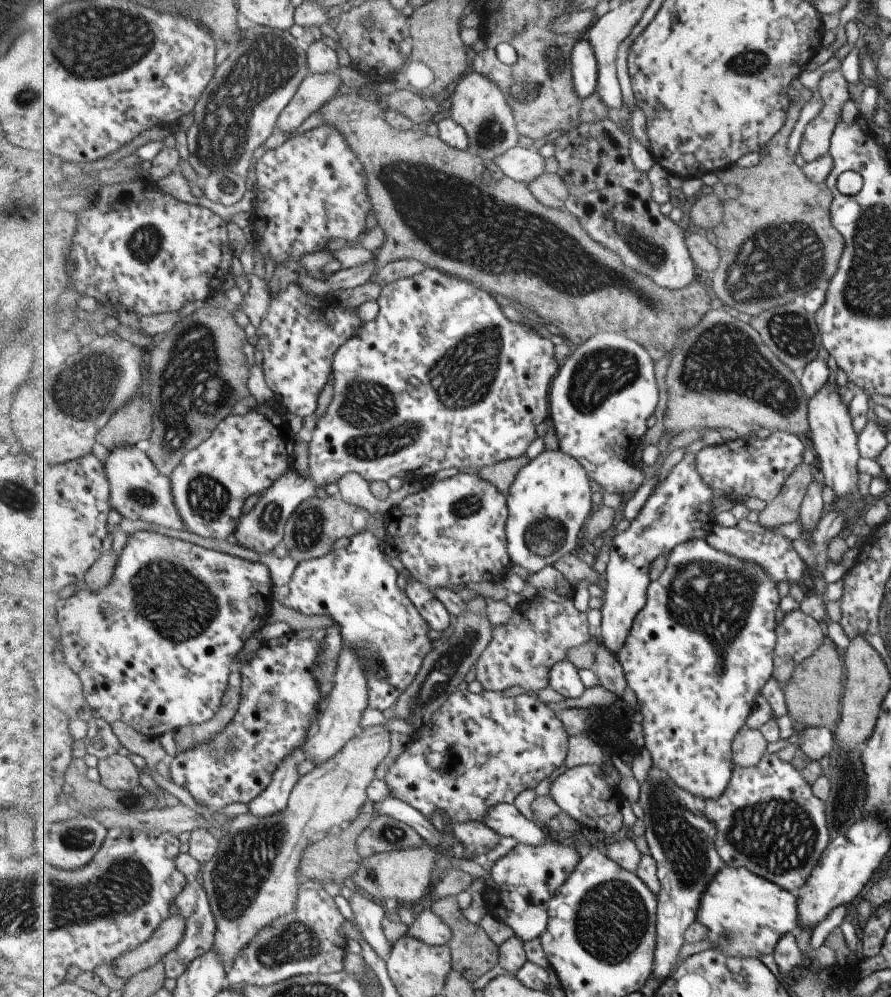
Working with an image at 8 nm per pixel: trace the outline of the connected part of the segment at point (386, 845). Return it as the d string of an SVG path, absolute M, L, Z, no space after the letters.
M378 814L371 826L359 836L357 848L361 856L371 858L379 853L425 846L426 840L409 824L387 814Z

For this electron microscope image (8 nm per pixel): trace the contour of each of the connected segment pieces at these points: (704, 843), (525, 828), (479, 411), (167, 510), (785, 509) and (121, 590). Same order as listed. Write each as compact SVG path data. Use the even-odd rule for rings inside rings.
M650 767L647 778L641 782L639 803L644 811L642 818L646 830L645 838L648 843L650 855L655 858L658 864L658 876L661 881L661 892L659 894L660 907L657 912L657 952L655 955L655 970L653 976L659 980L665 980L673 974L675 966L681 962L681 950L687 943L685 932L697 921L697 912L701 908L701 898L707 892L707 886L713 882L720 870L728 866L727 862L721 858L715 846L716 826L705 818L701 801L696 795L679 788L669 774L661 768Z
M503 803L491 808L483 822L502 837L513 836L526 845L541 846L549 840L547 828L539 828L515 804Z
M427 267L427 268L426 268L426 269L425 269L425 270L424 270L424 271L423 271L423 272L421 272L421 274L417 274L417 276L412 276L412 277L411 277L411 278L406 278L406 279L401 279L401 280L397 280L397 282L393 282L393 284L386 284L386 285L385 285L385 286L384 286L384 287L382 287L382 288L381 288L381 292L380 292L380 296L379 296L379 297L378 297L378 299L377 299L377 303L378 303L378 306L379 306L379 311L378 311L378 315L377 315L377 317L376 317L376 318L375 318L375 319L373 319L373 320L372 320L372 321L367 321L367 322L366 322L366 323L365 323L365 324L363 324L363 326L361 326L361 330L359 330L359 332L357 332L357 334L355 334L355 336L353 336L353 338L351 338L351 340L349 340L349 342L347 342L347 343L345 343L345 344L344 344L344 346L343 346L343 347L341 347L341 348L340 348L340 350L339 350L339 351L337 351L337 354L336 354L336 356L335 356L335 359L334 359L334 391L333 391L333 395L332 395L332 401L331 401L331 403L330 403L330 405L329 405L329 406L328 406L328 409L327 409L327 410L326 410L326 413L325 413L325 414L324 414L324 415L323 415L323 416L322 416L322 418L321 418L321 419L320 419L320 420L319 420L319 421L318 421L318 423L317 423L317 424L316 424L316 425L315 425L315 428L314 428L314 429L313 429L313 431L312 431L312 437L311 437L311 440L310 440L310 441L309 441L309 444L308 444L308 452L309 452L309 455L308 455L308 474L309 474L309 478L303 478L303 476L301 476L301 474L299 474L299 472L297 472L297 471L295 471L295 469L294 469L294 468L293 468L293 470L292 470L292 471L288 471L288 472L287 472L287 473L286 473L286 474L284 474L284 475L283 475L283 476L279 476L279 478L277 478L277 480L275 480L275 484L273 484L273 486L271 486L271 488L269 488L269 490L266 490L266 491L265 491L265 493L263 493L263 494L262 494L262 495L261 495L261 496L260 496L260 497L259 497L259 498L258 498L258 502L257 502L257 504L255 504L255 508L253 508L253 510L251 510L251 512L247 512L247 514L244 514L244 515L243 515L243 516L242 516L242 517L241 517L241 524L239 524L239 528L237 528L237 536L235 536L235 539L234 539L234 540L235 540L235 541L236 541L236 542L237 542L237 544L239 544L239 545L240 545L240 546L243 546L243 547L245 547L245 548L249 548L249 549L250 549L250 550L254 550L254 551L255 551L255 552L257 552L257 554L271 554L271 553L270 553L270 552L271 552L271 550L273 550L273 548L275 548L275 546L277 546L277 545L278 545L278 544L281 544L281 543L282 543L282 542L283 542L283 540L285 540L285 527L286 527L286 526L287 526L287 523L288 523L288 522L289 522L289 518L291 518L291 516L293 516L293 513L294 513L294 512L295 512L295 511L296 511L296 510L297 510L297 509L298 509L298 508L299 508L299 507L300 507L300 506L301 506L301 505L302 505L302 504L303 504L303 503L304 503L304 502L305 502L305 501L307 501L307 500L311 500L311 498L313 498L313 497L315 497L315 496L317 496L317 490L319 490L319 488L321 488L321 486L322 486L322 487L323 487L323 486L327 486L327 484L335 484L335 483L338 483L338 482L339 482L339 480L341 480L341 478L343 478L343 476L345 476L345 475L348 475L348 474L351 474L351 473L353 473L353 472L357 472L357 474L361 474L361 476L364 476L364 477L365 477L365 480L368 480L368 481L369 481L369 482L370 482L370 483L372 483L372 482L373 482L373 481L385 481L385 482L386 482L386 481L387 481L387 480L389 480L389 478L393 478L393 476L397 476L397 477L398 477L398 478L400 478L400 479L402 479L402 480L403 480L403 482L407 482L407 481L415 481L415 480L424 480L424 481L426 481L426 482L430 482L430 479L431 479L431 477L432 477L432 476L433 476L433 474L437 474L437 472L441 472L441 470L444 470L444 472L445 472L445 468L446 468L446 469L449 469L449 470L451 470L451 471L453 471L453 470L456 470L456 469L457 469L457 468L469 468L469 470L475 470L475 468L476 468L476 469L480 469L480 468L489 468L489 466L495 466L495 464L501 464L501 462L507 462L507 460L511 460L511 459L512 459L512 458L519 458L519 456L523 456L523 455L526 455L526 454L527 454L527 453L526 453L526 452L527 452L527 448L529 448L529 446L531 446L531 443L532 443L532 442L533 442L533 440L535 440L535 439L536 439L536 438L537 438L537 426L539 426L539 424L541 424L541 422L547 422L547 421L549 421L549 420L550 420L550 419L549 419L549 417L550 417L550 402L549 402L549 391L550 391L550 388L551 388L551 387L552 387L552 382L553 382L553 377L554 377L554 376L557 376L557 372L559 372L559 371L560 371L560 366L559 366L559 364L558 364L558 363L557 363L557 360L555 360L555 359L554 359L554 355L553 355L553 346L554 346L554 345L553 345L553 342L551 342L551 340L550 340L550 339L547 339L547 338L544 338L544 337L543 337L543 336L542 336L542 335L539 335L539 334L538 334L538 333L537 333L537 332L536 332L536 330L535 330L535 329L534 329L534 328L533 328L533 327L534 327L534 324L535 324L535 323L536 323L536 320L533 320L533 319L531 319L531 318L530 318L530 322L529 322L529 323L527 323L527 324L526 324L526 323L525 323L525 322L524 322L524 323L523 323L523 322L518 322L518 323L515 323L515 322L513 322L513 321L511 321L511 320L509 320L509 319L508 319L508 318L507 318L507 316L505 316L505 314L503 314L503 310L501 310L501 305L502 305L502 307L503 307L503 304L505 304L505 303L501 303L501 302L500 302L500 306L499 306L499 304L498 304L498 303L497 303L497 300L495 300L495 298L494 298L494 296L493 296L493 294L491 294L491 293L490 293L490 292L489 292L489 291L488 291L488 290L485 290L485 289L484 289L484 287L479 287L479 286L477 286L477 285L475 285L475 284L473 284L473 283L472 283L472 282L469 282L469 281L468 281L468 280L465 280L465 279L462 279L462 278L459 278L459 277L456 277L456 276L453 276L453 275L450 275L450 274L447 274L447 273L445 273L445 272L443 272L443 271L441 271L441 270L439 270L439 269L432 269L432 268L431 268L431 267Z
M119 446L111 450L105 462L110 482L112 510L120 514L119 518L143 520L151 524L160 524L175 530L184 530L183 518L176 507L172 480L157 468L147 452L135 446Z
M805 463L799 464L793 476L789 476L788 483L781 490L781 494L760 512L759 523L763 527L775 528L800 519L801 503L812 479L813 468L809 466Z
M135 531L128 536L126 545L118 558L118 565L115 568L112 581L99 592L93 592L86 587L79 587L68 593L56 595L60 603L57 618L61 626L61 642L63 642L63 652L65 652L65 662L67 666L77 673L83 682L85 698L97 716L104 718L107 723L125 722L144 736L149 738L161 738L163 734L171 732L175 735L184 731L187 726L203 724L209 722L224 703L224 696L230 687L229 674L231 665L239 650L245 646L245 642L253 637L264 624L269 621L269 608L273 602L275 587L271 570L258 562L251 562L237 556L231 556L217 550L207 550L203 546L191 544L180 539L171 538L158 534L157 532Z

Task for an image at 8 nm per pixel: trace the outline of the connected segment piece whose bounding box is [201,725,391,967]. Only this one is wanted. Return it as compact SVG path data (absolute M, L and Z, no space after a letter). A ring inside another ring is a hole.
M373 725L372 727L363 728L363 732L360 732L355 738L349 740L349 742L343 747L341 752L337 752L331 760L327 760L323 766L316 766L312 771L307 774L303 774L301 780L299 780L299 784L295 786L293 792L291 793L288 806L285 810L279 812L279 814L275 814L275 816L269 816L269 818L259 818L259 816L255 816L255 814L251 813L243 813L241 815L237 815L233 817L233 820L230 821L230 824L225 826L225 835L219 839L219 850L217 850L217 854L215 854L215 858L207 862L207 864L202 866L202 885L203 888L207 891L209 895L209 900L213 909L213 914L215 915L217 921L217 932L214 940L213 952L217 952L217 954L221 954L224 960L223 962L231 963L239 956L239 952L263 930L263 928L267 928L271 926L275 920L279 920L282 916L286 914L293 914L293 912L297 912L297 908L299 908L299 891L300 885L303 879L300 878L299 868L301 868L301 858L303 858L303 852L311 846L311 844L315 844L319 839L327 835L329 832L333 832L333 830L341 830L345 828L345 826L349 826L352 822L355 822L359 816L361 816L361 810L365 808L365 802L369 800L368 796L368 788L369 784L375 780L375 770L379 768L379 764L387 758L387 754L391 752L391 740L389 739L389 732L385 731L383 725Z

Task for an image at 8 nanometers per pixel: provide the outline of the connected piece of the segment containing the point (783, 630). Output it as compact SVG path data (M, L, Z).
M801 610L784 615L777 627L778 641L774 658L773 678L783 688L791 682L795 668L811 656L826 639L821 625Z

